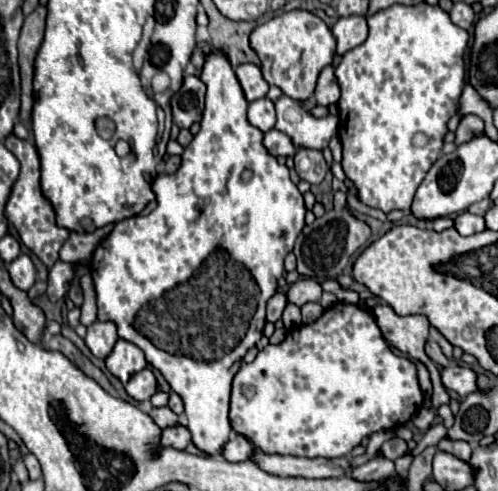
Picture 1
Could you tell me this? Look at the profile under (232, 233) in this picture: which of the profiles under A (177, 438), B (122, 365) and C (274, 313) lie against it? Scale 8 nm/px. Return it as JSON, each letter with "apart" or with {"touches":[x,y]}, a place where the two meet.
{"A":{"touches":[189,430]},"B":{"touches":[138,347]},"C":{"touches":[267,301]}}

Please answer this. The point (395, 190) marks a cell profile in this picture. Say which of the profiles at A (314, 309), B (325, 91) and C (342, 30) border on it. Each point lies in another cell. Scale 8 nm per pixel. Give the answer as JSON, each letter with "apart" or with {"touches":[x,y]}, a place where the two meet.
{"A":"apart","B":{"touches":[338,85]},"C":{"touches":[363,41]}}

